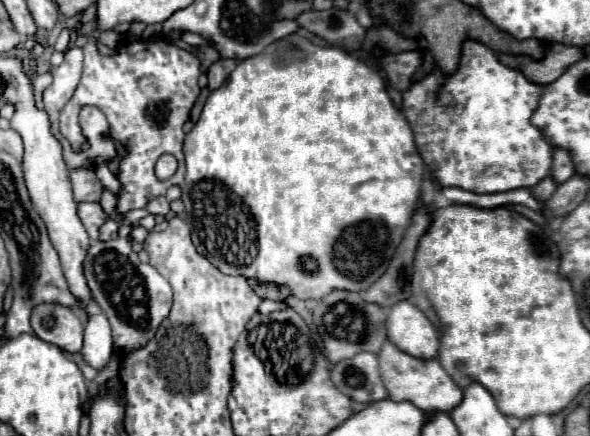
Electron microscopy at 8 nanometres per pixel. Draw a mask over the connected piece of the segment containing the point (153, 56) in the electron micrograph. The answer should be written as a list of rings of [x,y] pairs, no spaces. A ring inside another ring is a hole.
[[[153,38],[153,42],[131,42],[133,44],[123,44],[121,50],[117,50],[119,54],[115,56],[101,56],[97,44],[85,44],[85,66],[81,82],[73,98],[61,111],[61,132],[67,134],[75,144],[77,113],[85,105],[97,106],[101,112],[105,112],[111,130],[117,130],[111,132],[111,138],[125,148],[125,154],[119,160],[119,174],[115,174],[121,182],[121,190],[117,192],[119,214],[135,208],[145,208],[153,198],[165,196],[171,186],[181,186],[181,182],[185,180],[185,162],[181,152],[185,138],[183,124],[189,118],[193,102],[199,96],[197,78],[201,74],[197,56],[169,44],[163,38]],[[165,152],[171,152],[177,158],[179,168],[175,176],[171,176],[171,180],[159,182],[151,168],[155,160]]]

